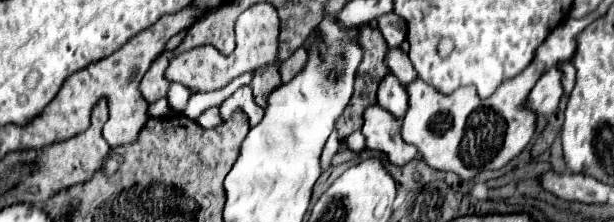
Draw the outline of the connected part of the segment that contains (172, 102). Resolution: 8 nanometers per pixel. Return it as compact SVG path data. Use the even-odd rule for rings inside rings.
M171 84L169 92L167 92L167 102L173 110L183 110L185 104L189 100L189 92L185 92L185 88L181 88L181 84Z

